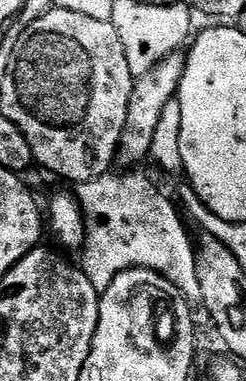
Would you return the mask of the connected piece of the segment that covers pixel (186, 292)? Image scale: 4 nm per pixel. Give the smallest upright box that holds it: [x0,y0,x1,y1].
[77,174,201,304]

